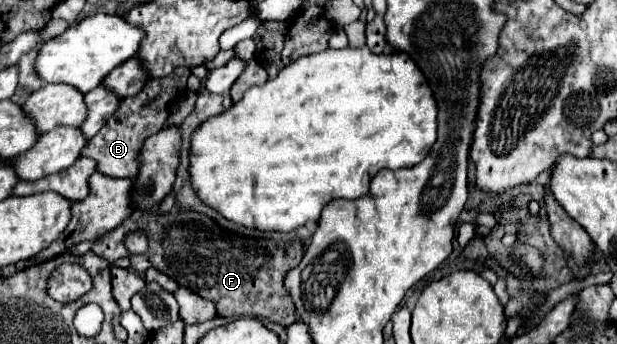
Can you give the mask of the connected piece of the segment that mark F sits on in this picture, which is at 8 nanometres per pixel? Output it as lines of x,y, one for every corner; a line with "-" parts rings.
141,213
135,225
149,235
149,251
131,257
131,267
145,273
149,267
171,277
179,287
199,293
203,299
215,301
219,317
267,317
279,325
293,325
297,321
295,307
283,287
287,269
293,269
303,257
301,241
281,241
243,237
221,229
211,217
191,213

